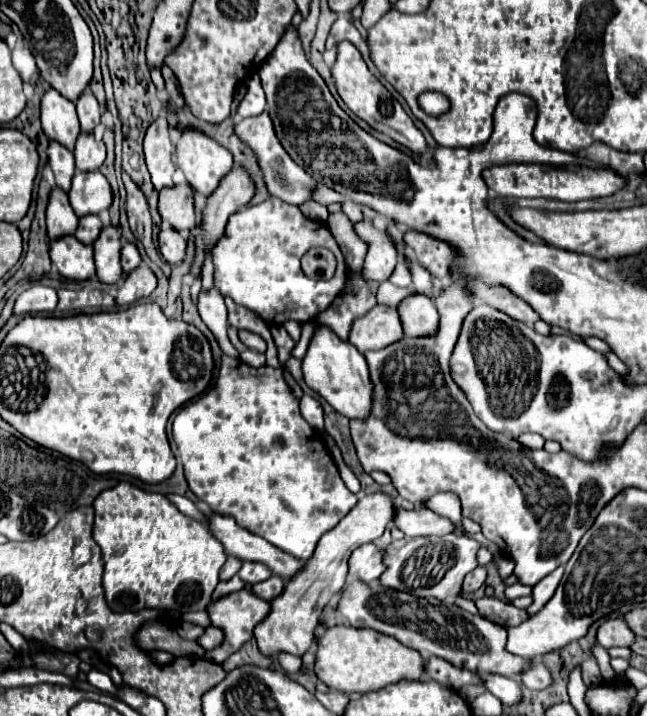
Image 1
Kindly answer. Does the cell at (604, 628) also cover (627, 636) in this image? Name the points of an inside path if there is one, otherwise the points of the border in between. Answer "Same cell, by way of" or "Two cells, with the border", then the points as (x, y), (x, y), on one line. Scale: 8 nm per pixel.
Same cell, by way of (616, 625)

